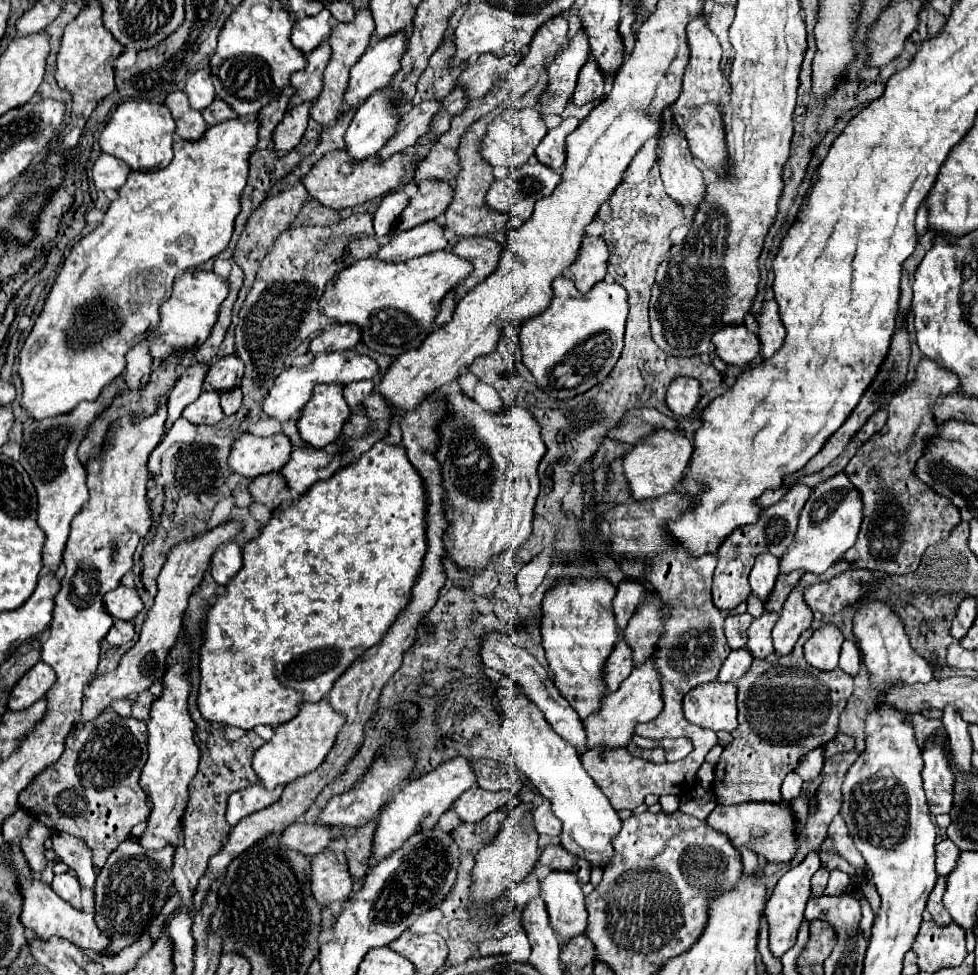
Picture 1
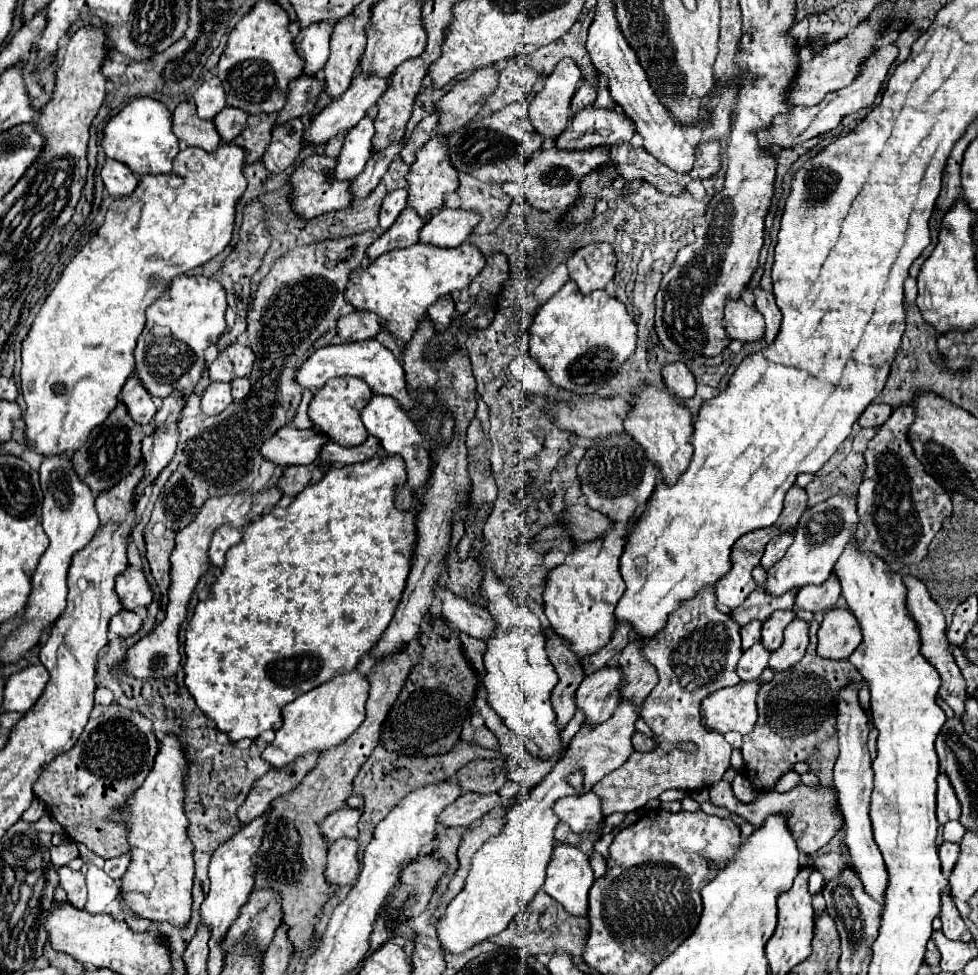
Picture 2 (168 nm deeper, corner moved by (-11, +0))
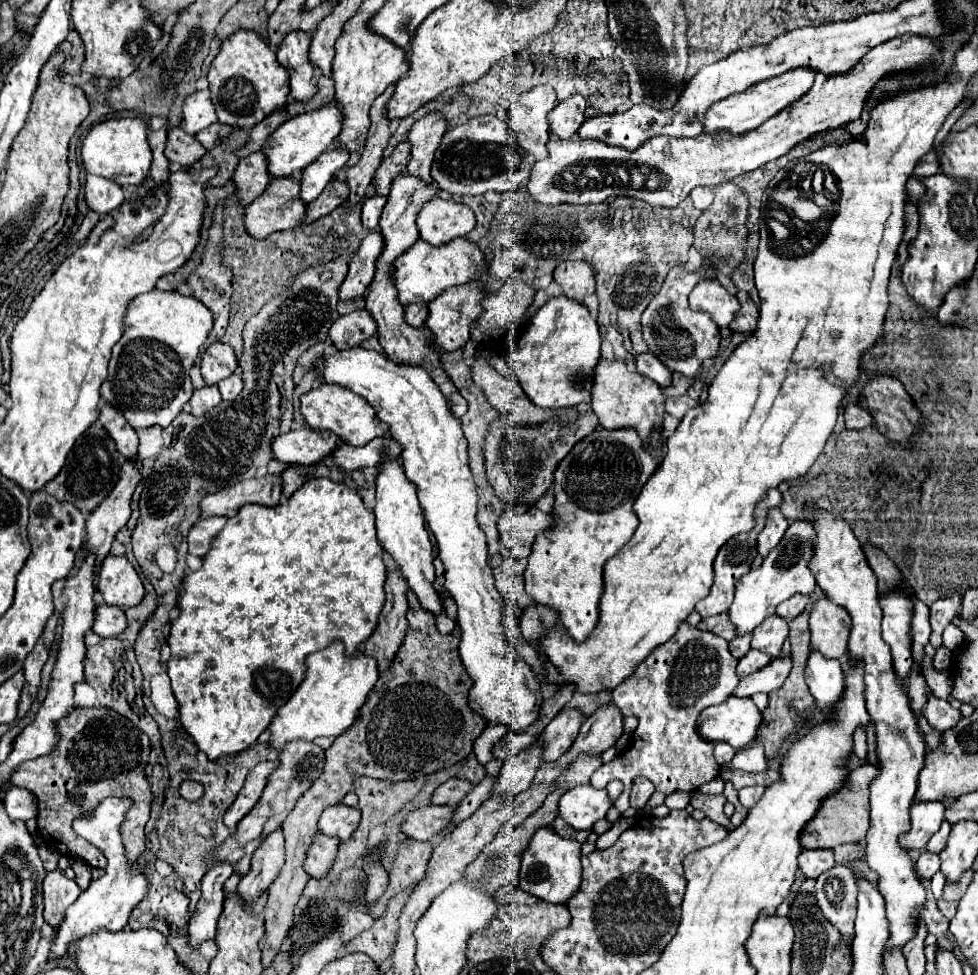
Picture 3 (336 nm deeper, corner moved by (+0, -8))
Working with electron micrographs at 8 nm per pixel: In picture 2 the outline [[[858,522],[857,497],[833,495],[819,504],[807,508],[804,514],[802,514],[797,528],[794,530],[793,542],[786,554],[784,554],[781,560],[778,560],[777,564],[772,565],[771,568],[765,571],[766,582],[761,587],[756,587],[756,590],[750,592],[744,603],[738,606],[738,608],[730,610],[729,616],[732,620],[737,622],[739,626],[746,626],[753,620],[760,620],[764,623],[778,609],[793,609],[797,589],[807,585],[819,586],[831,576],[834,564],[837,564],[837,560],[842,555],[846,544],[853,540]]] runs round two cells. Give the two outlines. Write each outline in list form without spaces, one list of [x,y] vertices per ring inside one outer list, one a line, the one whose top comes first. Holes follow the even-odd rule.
[[[833,495],[807,508],[794,530],[792,545],[777,564],[765,571],[766,582],[762,584],[762,590],[781,597],[791,590],[826,582],[846,544],[853,540],[858,522],[857,497]]]
[[[756,587],[756,590],[748,594],[744,603],[730,610],[729,616],[739,626],[746,626],[753,620],[760,620],[764,623],[778,609],[793,609],[796,592],[797,589],[794,589],[780,597],[768,594],[761,587]]]

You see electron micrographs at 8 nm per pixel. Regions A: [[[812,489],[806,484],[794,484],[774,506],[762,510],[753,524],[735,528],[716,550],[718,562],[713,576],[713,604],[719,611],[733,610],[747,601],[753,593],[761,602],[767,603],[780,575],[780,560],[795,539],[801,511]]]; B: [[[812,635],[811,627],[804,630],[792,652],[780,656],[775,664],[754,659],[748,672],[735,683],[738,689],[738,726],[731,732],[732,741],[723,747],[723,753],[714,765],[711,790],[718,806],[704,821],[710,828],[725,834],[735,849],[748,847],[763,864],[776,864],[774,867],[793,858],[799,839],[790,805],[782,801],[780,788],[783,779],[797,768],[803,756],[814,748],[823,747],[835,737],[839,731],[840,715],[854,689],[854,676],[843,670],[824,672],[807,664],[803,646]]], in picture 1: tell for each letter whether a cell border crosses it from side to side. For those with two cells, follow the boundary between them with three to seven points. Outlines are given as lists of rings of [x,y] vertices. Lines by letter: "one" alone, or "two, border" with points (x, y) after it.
A: two, border (779, 560), (769, 552), (760, 553), (755, 558), (748, 576), (748, 584), (752, 592)
B: two, border (783, 803), (746, 801), (735, 804), (720, 803), (718, 805)

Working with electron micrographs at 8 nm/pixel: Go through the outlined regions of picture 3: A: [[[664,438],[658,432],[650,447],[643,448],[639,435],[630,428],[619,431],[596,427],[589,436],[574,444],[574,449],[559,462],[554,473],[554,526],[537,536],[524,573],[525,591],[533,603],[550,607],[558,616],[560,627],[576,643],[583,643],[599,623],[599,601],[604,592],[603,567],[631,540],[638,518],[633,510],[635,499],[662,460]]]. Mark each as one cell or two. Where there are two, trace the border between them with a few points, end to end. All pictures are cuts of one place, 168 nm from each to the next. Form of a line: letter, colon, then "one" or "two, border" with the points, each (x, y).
A: one

